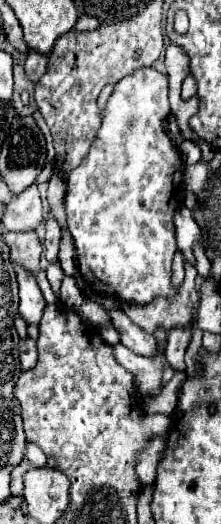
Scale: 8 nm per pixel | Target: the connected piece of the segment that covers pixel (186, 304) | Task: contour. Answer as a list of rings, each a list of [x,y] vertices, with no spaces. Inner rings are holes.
[[[186,264],[186,278],[180,286],[180,294],[172,298],[172,302],[164,302],[164,298],[156,298],[148,306],[124,306],[124,314],[138,324],[144,332],[156,334],[156,330],[168,332],[170,328],[188,328],[194,322],[194,310],[198,308],[200,294],[196,290],[196,268]]]

